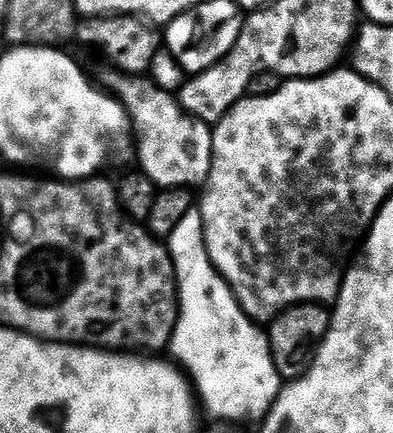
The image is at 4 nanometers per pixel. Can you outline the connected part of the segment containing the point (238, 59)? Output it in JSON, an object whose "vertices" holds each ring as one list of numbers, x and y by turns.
{"vertices":[[247,16,241,24,238,39,234,47,214,67,206,72,195,74,187,80,178,93,178,100,192,117,209,125,215,125,247,94,246,90,257,75,272,75,272,65,264,65,264,49,256,45,256,37,248,41,248,26,252,25,252,16]]}

